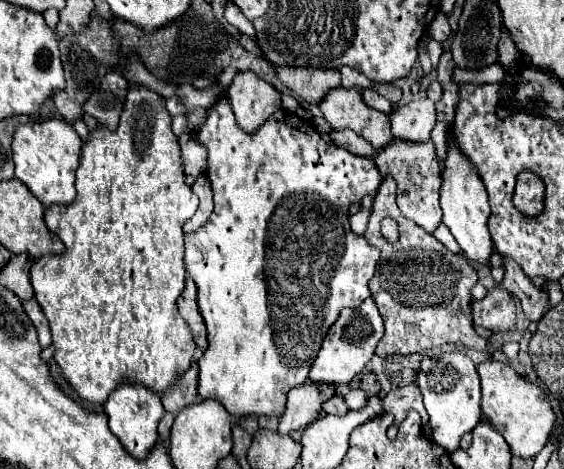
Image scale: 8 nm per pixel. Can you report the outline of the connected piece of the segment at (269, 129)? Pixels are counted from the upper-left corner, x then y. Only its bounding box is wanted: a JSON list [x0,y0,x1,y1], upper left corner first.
[184,95,382,417]

